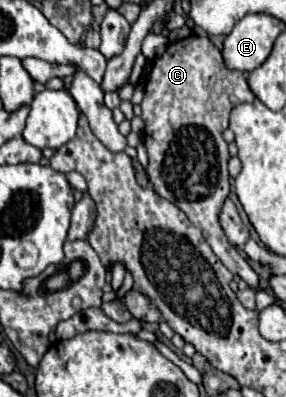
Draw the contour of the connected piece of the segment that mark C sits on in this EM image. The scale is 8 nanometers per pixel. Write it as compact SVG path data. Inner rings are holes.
M190 36L172 42L166 52L156 58L146 82L142 120L146 124L144 144L150 158L146 172L154 190L176 204L188 220L202 230L214 254L232 274L238 274L252 290L260 290L260 276L238 254L236 246L228 242L218 224L218 212L230 194L230 154L222 132L228 128L230 110L254 98L248 86L248 74L228 70L220 50L206 36Z

